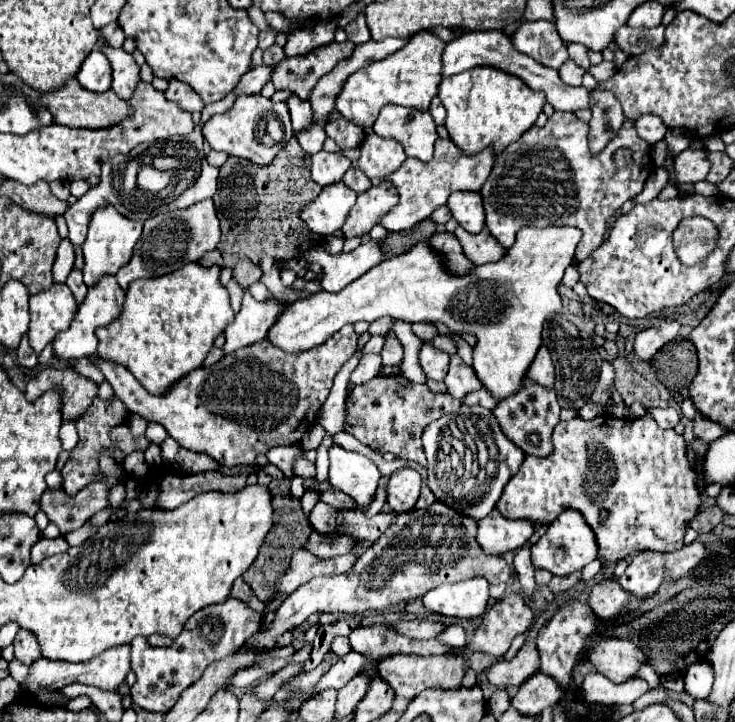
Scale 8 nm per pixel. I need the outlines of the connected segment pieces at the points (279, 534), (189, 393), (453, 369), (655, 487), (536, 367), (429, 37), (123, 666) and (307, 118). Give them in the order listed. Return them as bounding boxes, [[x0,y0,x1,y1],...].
[[242,494,314,602],[90,326,358,466],[444,354,482,400],[496,414,700,564],[528,346,554,386],[335,32,444,128],[24,644,130,694],[288,96,314,134]]

